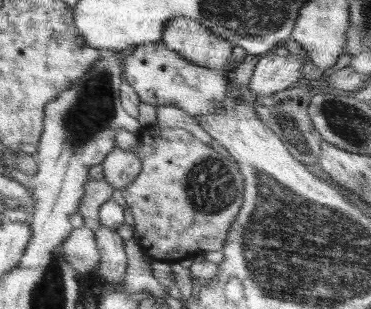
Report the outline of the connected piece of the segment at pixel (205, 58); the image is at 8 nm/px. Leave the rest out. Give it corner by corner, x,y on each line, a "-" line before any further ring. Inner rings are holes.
187,17
167,19
162,42
193,64
223,73
233,68
229,58
234,46
195,21

